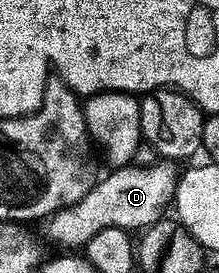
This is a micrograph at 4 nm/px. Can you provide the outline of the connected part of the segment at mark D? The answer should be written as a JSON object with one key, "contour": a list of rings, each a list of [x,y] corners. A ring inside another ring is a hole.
{"contour":[[[158,160],[153,166],[139,166],[130,164],[128,166],[120,166],[117,169],[110,169],[106,178],[98,177],[91,189],[80,198],[78,202],[74,202],[71,206],[64,206],[62,210],[57,211],[48,219],[47,225],[49,230],[62,242],[65,246],[84,247],[86,242],[91,240],[91,236],[95,236],[95,232],[103,232],[103,228],[123,228],[130,232],[141,230],[144,226],[153,226],[161,218],[161,209],[165,205],[174,201],[177,184],[179,181],[179,170],[176,170],[174,163],[169,160]]]}

